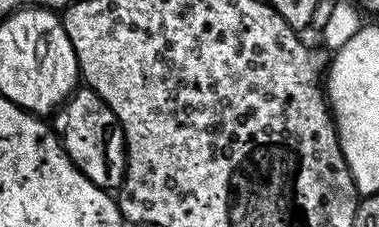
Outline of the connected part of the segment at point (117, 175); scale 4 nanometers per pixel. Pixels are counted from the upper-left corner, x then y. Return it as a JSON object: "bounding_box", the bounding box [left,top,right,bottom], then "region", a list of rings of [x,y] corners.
{"bounding_box":[52,86,126,190],"region":[[[82,86],[71,95],[70,99],[61,108],[53,113],[53,116],[52,127],[57,132],[58,141],[62,144],[62,148],[68,154],[70,161],[97,188],[105,188],[107,190],[121,188],[122,180],[126,177],[126,139],[122,133],[120,122],[116,118],[116,114],[112,114],[108,102],[104,102],[104,98],[97,96],[92,89]]]}

